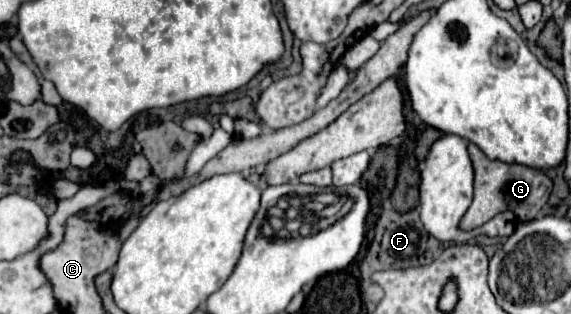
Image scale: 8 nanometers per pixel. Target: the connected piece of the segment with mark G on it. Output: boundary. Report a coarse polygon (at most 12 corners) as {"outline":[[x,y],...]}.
{"outline":[[468,144],[476,176],[464,230],[496,214],[536,218],[552,192],[544,172],[488,160]]}

